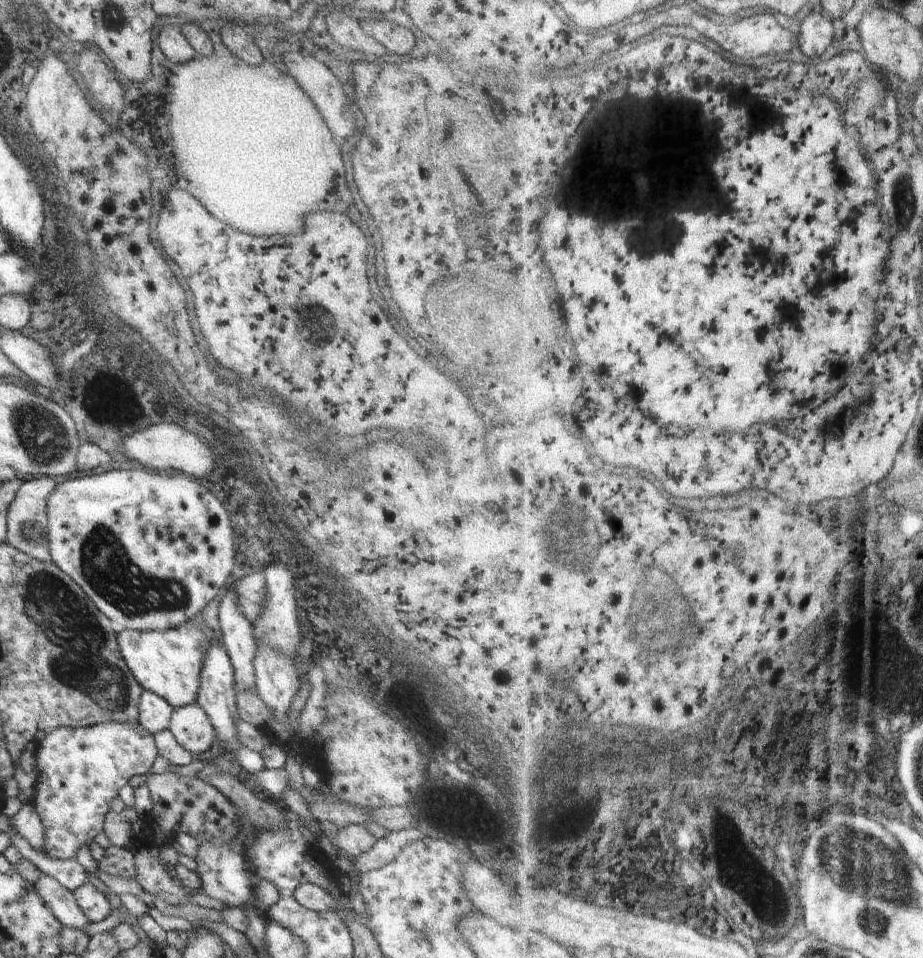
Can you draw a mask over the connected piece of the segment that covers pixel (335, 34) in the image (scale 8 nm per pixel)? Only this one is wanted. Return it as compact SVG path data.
M330 12L326 16L326 28L328 34L342 46L350 48L350 50L358 50L364 54L374 54L374 56L384 56L386 48L382 44L378 44L370 35L366 36L364 30L360 30L358 22L348 18L342 12Z

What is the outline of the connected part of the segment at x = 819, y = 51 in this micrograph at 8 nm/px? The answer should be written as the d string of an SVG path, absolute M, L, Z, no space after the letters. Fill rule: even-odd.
M812 12L802 24L800 46L802 46L804 54L808 54L812 58L822 56L834 42L834 34L836 34L836 30L834 30L832 20L820 12Z

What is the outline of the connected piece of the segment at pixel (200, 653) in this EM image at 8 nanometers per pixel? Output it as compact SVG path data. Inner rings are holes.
M200 619L186 621L177 627L170 627L163 631L144 631L118 629L117 641L121 650L121 655L127 662L130 672L143 689L157 694L164 698L174 709L196 703L197 692L200 686L200 673L205 665L207 650L211 647L207 628Z

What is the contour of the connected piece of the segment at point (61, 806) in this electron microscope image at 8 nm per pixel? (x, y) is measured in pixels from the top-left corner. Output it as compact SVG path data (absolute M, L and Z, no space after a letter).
M106 721L105 723L93 724L87 727L70 728L70 727L58 727L47 732L46 737L42 742L38 742L37 751L37 767L39 770L38 786L36 793L32 800L32 805L36 809L36 812L40 815L43 825L46 827L46 844L44 847L44 854L51 859L68 860L74 859L78 848L83 844L90 846L95 840L95 836L98 833L103 832L103 822L105 814L110 809L110 800L119 796L119 790L129 784L130 779L135 776L147 775L151 772L152 765L159 755L155 745L153 735L151 735L141 725L131 725L130 723L117 723L112 721Z

